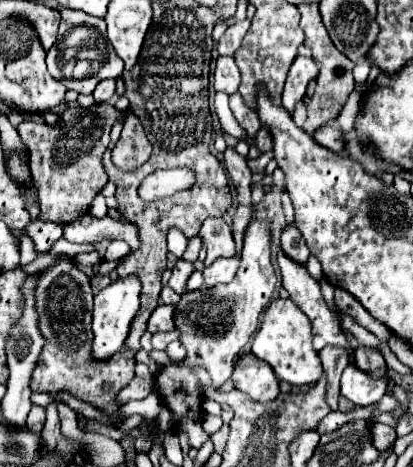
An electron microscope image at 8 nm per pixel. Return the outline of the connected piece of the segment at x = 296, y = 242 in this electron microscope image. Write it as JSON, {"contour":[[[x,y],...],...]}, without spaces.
{"contour":[[[288,223],[288,225],[282,229],[280,241],[282,241],[282,249],[284,249],[286,255],[290,255],[292,259],[296,259],[296,261],[300,261],[300,263],[306,263],[306,261],[308,261],[310,251],[308,251],[308,247],[306,247],[306,243],[304,243],[304,237],[302,237],[302,233],[298,231],[296,223]]]}

